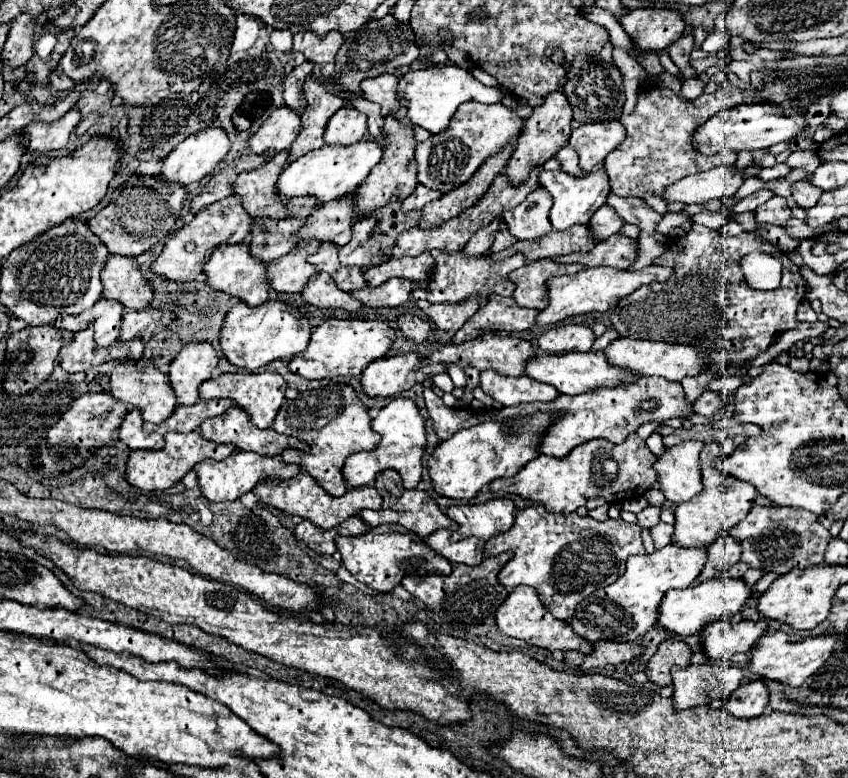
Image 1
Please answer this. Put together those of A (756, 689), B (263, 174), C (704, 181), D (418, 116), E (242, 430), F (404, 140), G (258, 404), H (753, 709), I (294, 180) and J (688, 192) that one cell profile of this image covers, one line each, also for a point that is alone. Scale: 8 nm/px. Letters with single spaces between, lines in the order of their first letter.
A H
B
C J
D
E
F
G
I

